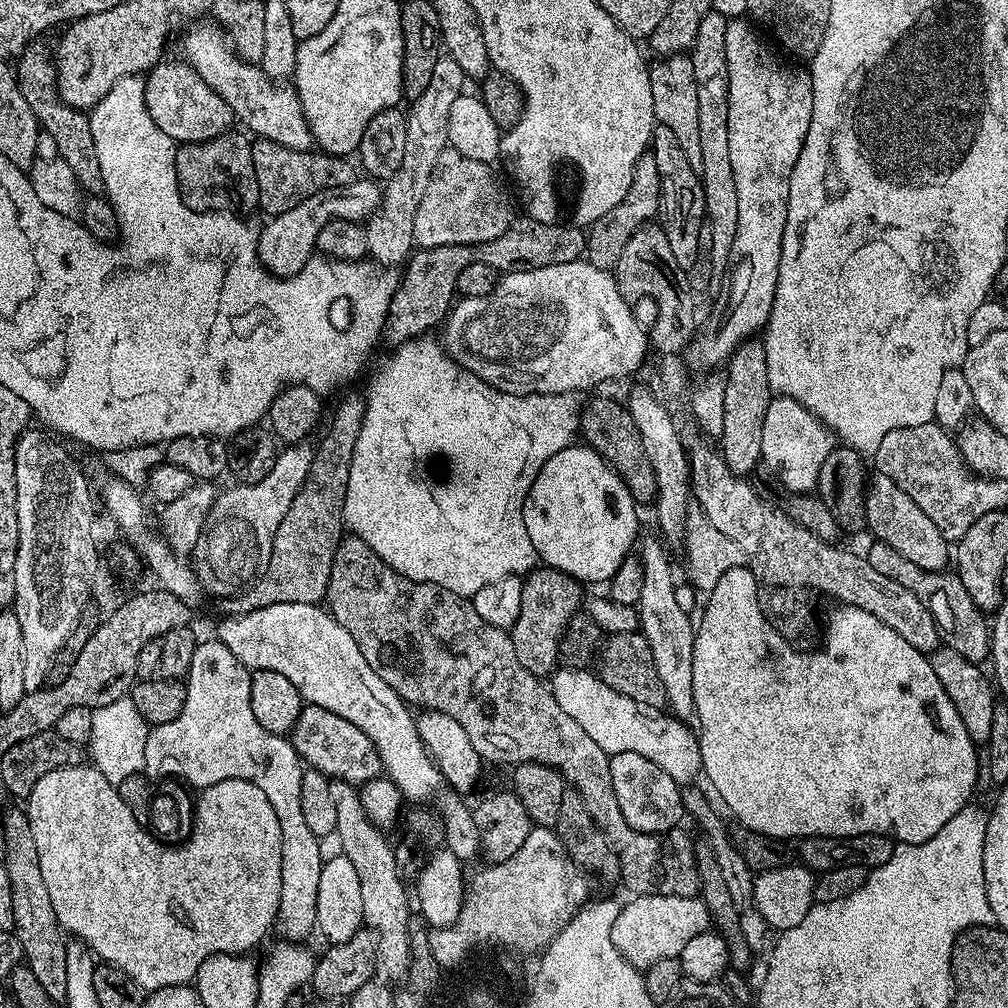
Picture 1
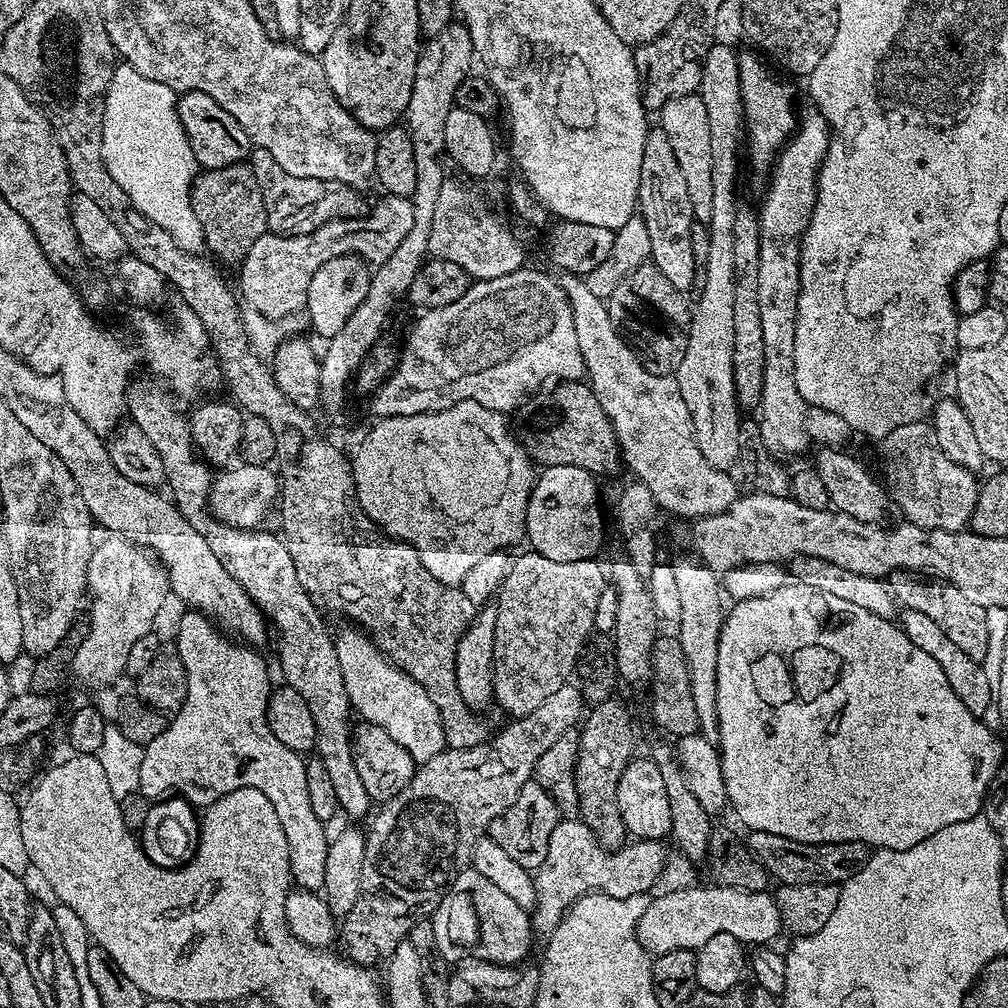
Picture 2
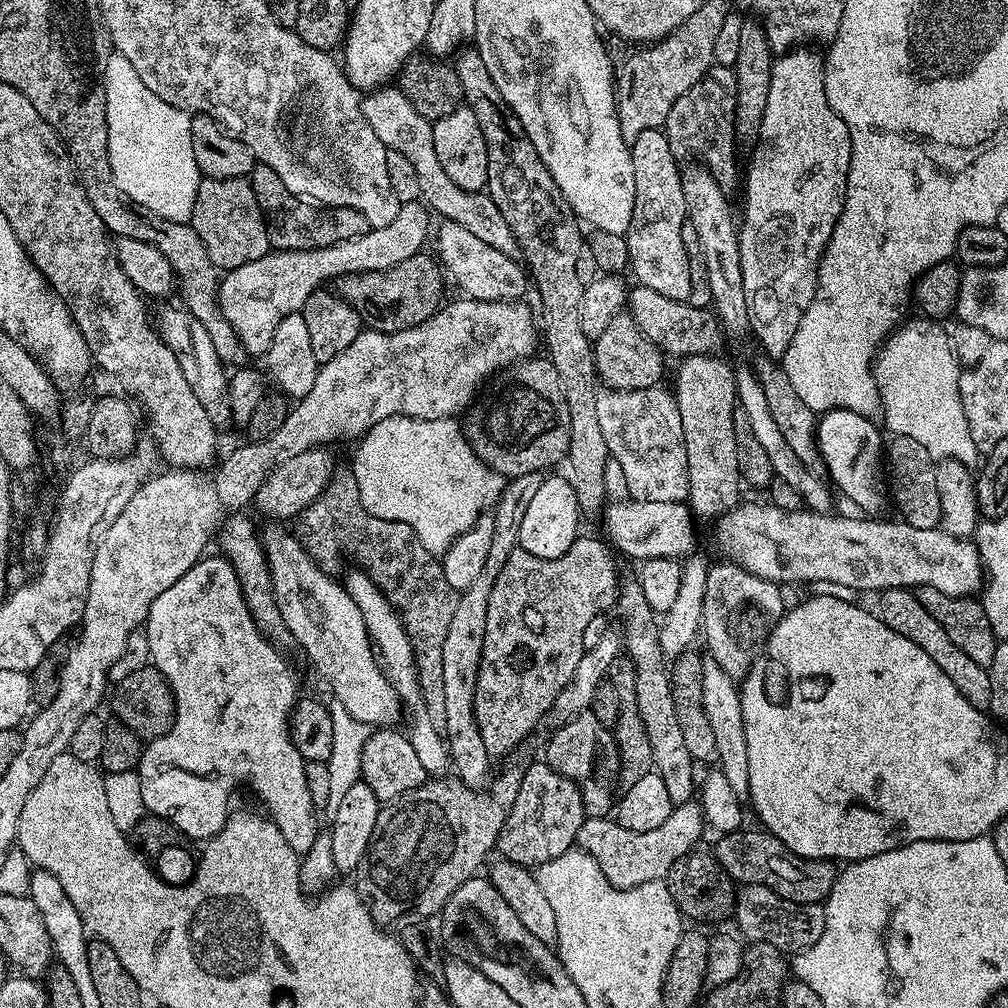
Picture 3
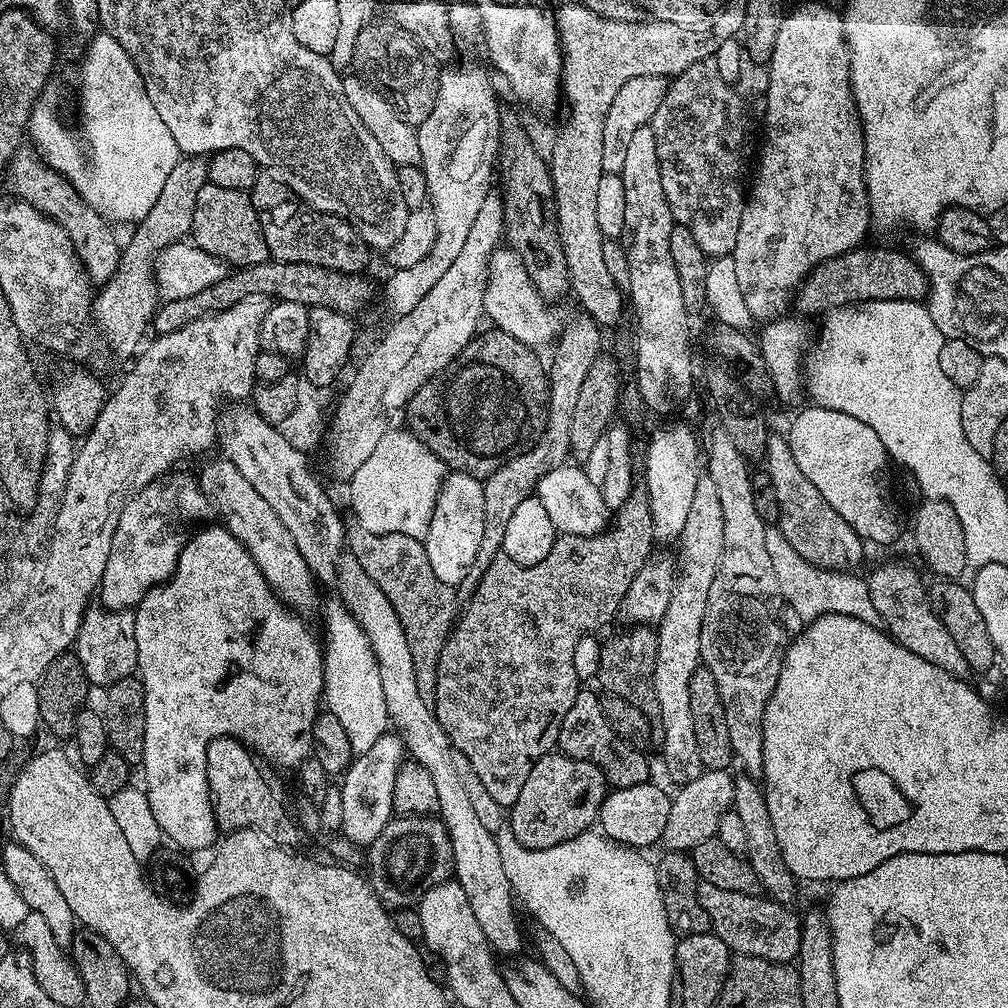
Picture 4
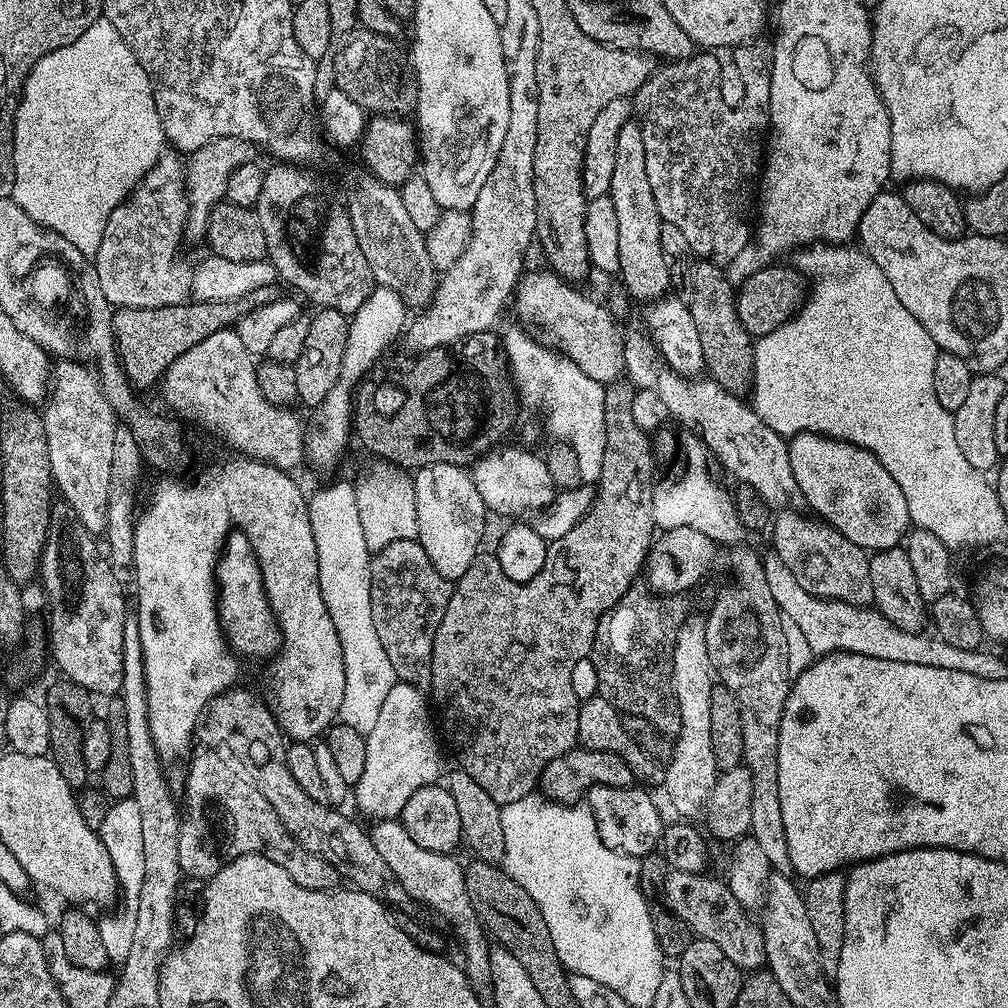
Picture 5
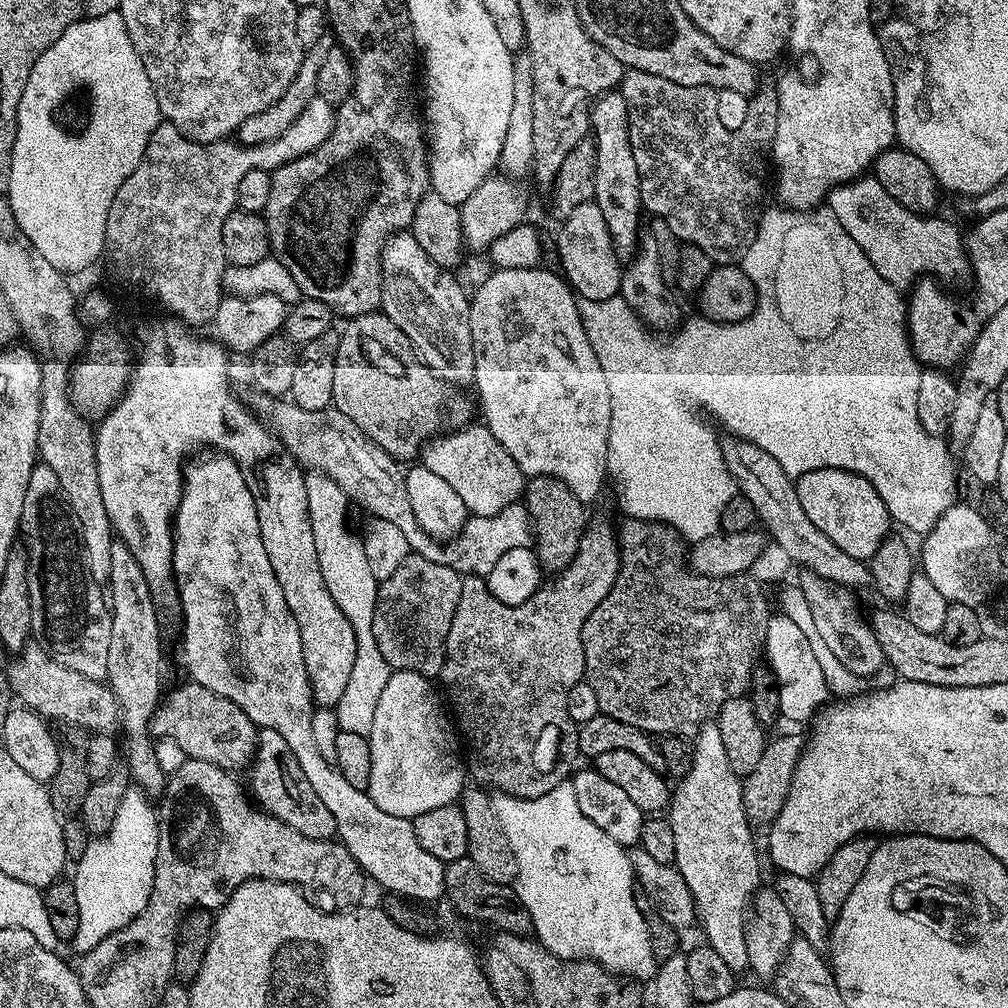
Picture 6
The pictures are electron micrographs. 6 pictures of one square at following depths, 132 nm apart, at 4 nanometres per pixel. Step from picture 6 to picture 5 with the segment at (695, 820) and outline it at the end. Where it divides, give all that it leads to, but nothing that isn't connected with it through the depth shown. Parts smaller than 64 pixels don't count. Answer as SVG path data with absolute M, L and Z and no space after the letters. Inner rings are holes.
M690 618L678 630L678 642L674 644L674 658L672 659L672 689L674 698L678 702L678 714L682 718L682 726L674 737L672 756L664 769L663 791L668 792L668 800L680 818L696 818L704 811L704 803L710 798L710 790L714 790L714 782L718 775L714 745L710 739L710 694L714 683L714 673L710 654L706 650L706 630L704 620Z

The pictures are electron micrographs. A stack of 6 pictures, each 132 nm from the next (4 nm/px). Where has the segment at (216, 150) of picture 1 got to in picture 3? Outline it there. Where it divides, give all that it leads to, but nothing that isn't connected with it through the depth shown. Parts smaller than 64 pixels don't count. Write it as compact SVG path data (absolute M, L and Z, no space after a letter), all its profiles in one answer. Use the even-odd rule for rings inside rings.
M243 176L221 180L201 179L190 223L198 238L202 238L202 246L206 246L210 262L214 262L218 270L246 266L246 262L254 262L270 251L268 227L258 206L258 198L254 198L252 181Z

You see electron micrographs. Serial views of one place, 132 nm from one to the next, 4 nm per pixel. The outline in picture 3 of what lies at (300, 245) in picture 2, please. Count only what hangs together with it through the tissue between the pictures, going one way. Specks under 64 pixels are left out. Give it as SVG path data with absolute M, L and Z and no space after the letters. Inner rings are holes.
M420 200L401 204L398 218L394 218L390 226L369 228L366 234L358 238L350 238L346 242L318 250L270 250L262 258L246 262L246 266L225 271L220 281L220 309L230 326L234 326L245 353L249 357L263 357L270 350L278 322L290 314L300 312L313 292L327 285L324 284L327 280L332 282L355 272L384 272L390 266L398 266L398 262L406 262L406 258L421 251L425 247L424 239L430 236L428 212L422 205Z

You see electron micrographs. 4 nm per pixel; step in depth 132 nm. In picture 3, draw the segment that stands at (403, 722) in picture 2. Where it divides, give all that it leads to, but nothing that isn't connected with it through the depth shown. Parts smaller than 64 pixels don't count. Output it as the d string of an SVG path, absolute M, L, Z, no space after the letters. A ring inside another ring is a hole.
M272 522L267 525L269 528L262 532L262 543L264 546L264 560L268 563L268 569L270 570L270 578L272 579L272 589L274 590L274 598L278 602L278 610L282 614L282 622L286 622L286 630L290 630L293 641L298 645L302 651L308 655L310 663L316 667L316 672L322 679L328 683L328 688L333 692L335 703L341 704L346 710L346 714L350 714L350 718L358 718L358 722L369 726L392 726L397 722L396 720L396 704L398 708L398 697L396 695L395 688L392 687L392 683L387 678L387 675L383 668L380 667L377 657L374 655L374 649L372 646L372 640L368 637L368 631L366 630L366 624L362 622L362 612L358 610L358 606L354 606L354 600L350 598L348 591L343 586L343 583L339 579L335 580L332 576L327 576L324 573L325 569L321 565L317 564L312 559L311 554L304 549L303 544L300 543L299 535L287 532L287 527L281 526L279 523Z

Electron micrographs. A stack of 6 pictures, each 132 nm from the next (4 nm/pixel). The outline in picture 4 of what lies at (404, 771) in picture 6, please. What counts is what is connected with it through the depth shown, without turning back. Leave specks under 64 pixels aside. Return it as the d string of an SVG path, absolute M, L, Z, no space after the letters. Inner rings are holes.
M385 734L378 738L378 742L374 742L366 754L353 759L352 765L338 784L342 794L342 826L339 831L343 839L357 846L367 846L374 842L374 838L378 838L378 834L382 834L394 815L394 778L405 760L404 742L396 734Z

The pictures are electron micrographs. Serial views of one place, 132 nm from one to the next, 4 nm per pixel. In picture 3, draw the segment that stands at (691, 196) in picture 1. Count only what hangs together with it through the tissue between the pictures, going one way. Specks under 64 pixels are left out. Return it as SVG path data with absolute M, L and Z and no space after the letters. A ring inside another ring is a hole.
M659 128L654 130L645 130L643 134L638 134L638 138L634 138L630 142L632 150L632 161L634 162L634 210L630 218L630 226L626 233L628 241L628 263L630 265L630 272L636 275L635 283L642 288L649 288L650 290L658 290L658 294L662 294L671 300L687 301L690 294L690 262L686 258L686 246L682 242L682 226L688 219L688 211L686 210L686 194L682 194L682 182L684 181L682 175L682 168L679 168L678 157L670 150L670 142L668 136Z

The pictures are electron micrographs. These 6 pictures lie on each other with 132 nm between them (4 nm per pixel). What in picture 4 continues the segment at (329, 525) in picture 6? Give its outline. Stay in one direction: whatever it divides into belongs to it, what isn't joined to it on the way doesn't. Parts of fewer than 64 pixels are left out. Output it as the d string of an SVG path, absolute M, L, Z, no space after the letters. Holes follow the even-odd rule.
M332 598L325 606L324 626L328 630L328 640L326 636L322 704L326 711L338 718L338 722L342 722L353 753L361 756L390 728L386 694L382 694L382 674L378 674L378 658L374 658L370 638L366 638L362 626L358 626L350 610L339 599Z

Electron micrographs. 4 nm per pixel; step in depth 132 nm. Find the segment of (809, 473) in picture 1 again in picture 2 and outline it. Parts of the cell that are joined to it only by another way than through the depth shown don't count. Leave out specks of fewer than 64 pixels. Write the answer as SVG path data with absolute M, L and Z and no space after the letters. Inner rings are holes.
M808 106L805 112L803 109L799 113L796 130L792 133L791 140L780 149L780 154L770 173L772 181L768 184L764 205L759 205L758 208L760 218L758 307L762 317L762 346L764 347L764 377L758 405L758 413L760 412L758 423L762 442L766 442L766 450L770 450L770 454L774 454L781 462L788 462L791 456L800 456L803 452L811 453L817 446L839 449L847 445L844 443L850 438L853 439L854 436L852 427L843 418L838 418L838 414L830 410L822 410L806 402L806 398L798 394L798 382L794 378L794 330L798 318L798 294L800 293L800 243L814 210L816 183L820 167L828 153L829 139L830 129L824 115L815 106Z

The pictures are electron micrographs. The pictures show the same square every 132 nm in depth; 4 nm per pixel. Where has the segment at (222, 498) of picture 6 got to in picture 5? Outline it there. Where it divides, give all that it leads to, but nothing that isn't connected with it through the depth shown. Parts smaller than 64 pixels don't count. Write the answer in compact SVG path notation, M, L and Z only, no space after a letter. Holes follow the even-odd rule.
M233 530L228 533L214 568L214 583L218 589L216 610L220 614L220 630L227 647L231 651L233 648L237 657L275 657L279 653L282 639L280 626L276 623L276 615L272 613L272 607L266 598L256 555L243 532ZM399 819L377 820L371 826L373 828L370 828L370 835L378 854L382 854L383 860L390 865L390 870L394 870L394 878L398 878L402 886L406 886L406 894L410 894L410 898L415 900L417 905L424 907L425 904L430 911L437 912L452 927L452 932L464 951L464 973L476 995L481 998L491 997L490 937L470 902L464 881L465 865L459 864L455 855L418 846L418 842L414 842L414 838L406 834Z

